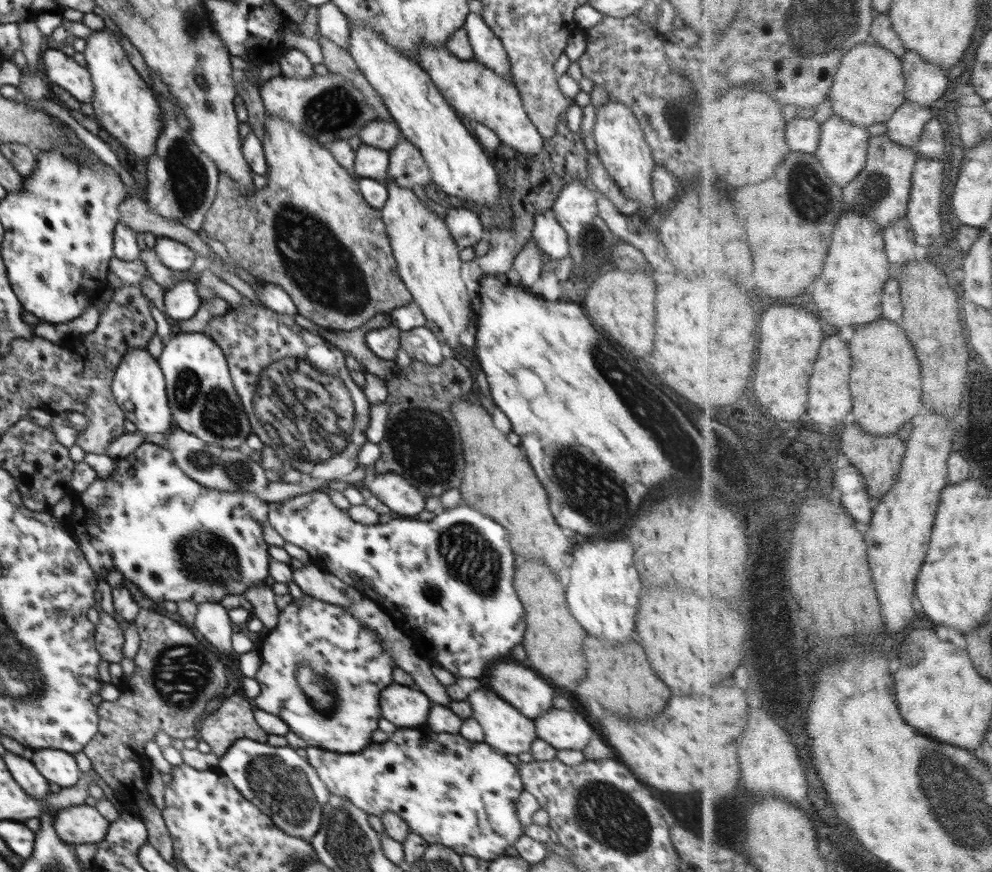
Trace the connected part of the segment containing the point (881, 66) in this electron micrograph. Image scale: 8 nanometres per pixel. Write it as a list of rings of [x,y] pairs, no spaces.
[[[873,39],[860,43],[846,53],[835,79],[831,101],[835,114],[852,120],[854,124],[870,128],[880,122],[887,124],[893,119],[896,111],[907,102],[908,89],[904,60]]]

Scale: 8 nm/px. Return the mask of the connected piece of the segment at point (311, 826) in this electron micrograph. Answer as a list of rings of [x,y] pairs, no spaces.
[[[242,737],[219,757],[217,770],[284,833],[310,841],[320,831],[323,808],[331,792],[316,774],[316,769],[292,747],[274,747]]]

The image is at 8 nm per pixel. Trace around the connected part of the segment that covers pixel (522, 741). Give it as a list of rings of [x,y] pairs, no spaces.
[[[486,686],[472,690],[468,696],[468,702],[472,707],[471,716],[482,726],[485,734],[484,742],[488,743],[496,751],[518,755],[521,752],[529,752],[533,740],[537,738],[535,724],[531,718],[526,718],[518,710],[514,710],[508,702],[498,698],[494,692]]]

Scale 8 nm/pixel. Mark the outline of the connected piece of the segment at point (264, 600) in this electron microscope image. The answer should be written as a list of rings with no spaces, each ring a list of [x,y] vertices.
[[[264,582],[254,584],[252,588],[248,588],[242,594],[246,602],[254,607],[252,617],[258,618],[263,626],[269,630],[276,627],[279,615],[274,595],[272,587]]]

